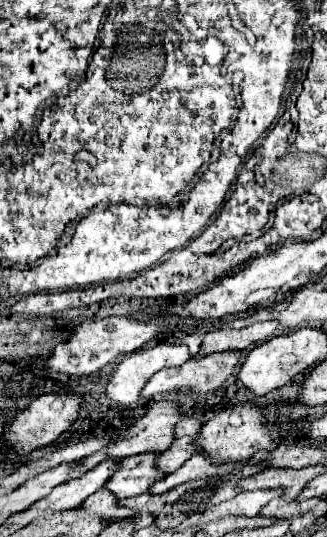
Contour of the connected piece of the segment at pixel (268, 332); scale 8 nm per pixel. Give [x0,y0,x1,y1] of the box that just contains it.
[200,320,278,354]

